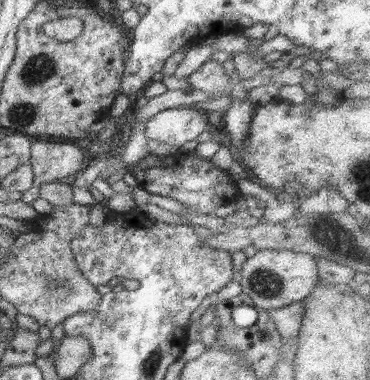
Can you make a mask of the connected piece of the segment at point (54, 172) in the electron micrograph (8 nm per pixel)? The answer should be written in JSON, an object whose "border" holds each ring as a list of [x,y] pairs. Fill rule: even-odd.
{"border":[[[35,141],[30,147],[30,163],[34,173],[33,185],[22,195],[21,201],[32,205],[39,199],[38,187],[42,183],[57,182],[81,173],[89,162],[89,155],[72,142]],[[80,171],[80,172],[79,172]]]}

